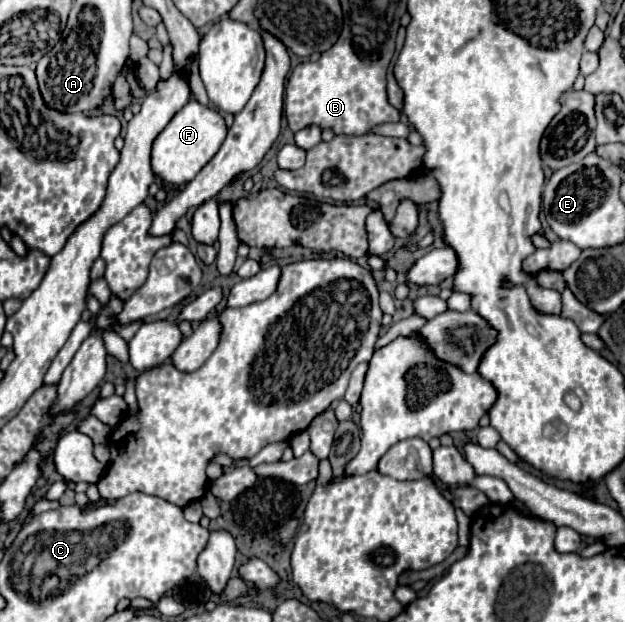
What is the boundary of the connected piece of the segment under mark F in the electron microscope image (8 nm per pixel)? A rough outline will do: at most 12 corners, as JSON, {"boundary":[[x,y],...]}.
{"boundary":[[189,100],[155,138],[151,170],[181,186],[227,134],[211,106]]}

